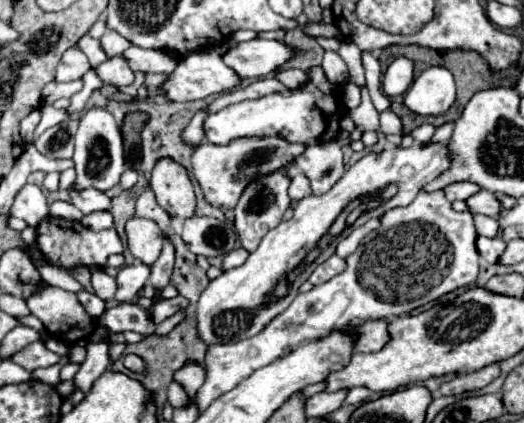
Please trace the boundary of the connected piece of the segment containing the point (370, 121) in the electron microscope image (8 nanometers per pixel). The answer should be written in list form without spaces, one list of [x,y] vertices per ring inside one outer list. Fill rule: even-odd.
[[[361,86],[361,104],[355,110],[351,110],[349,116],[357,124],[357,130],[351,132],[351,140],[359,140],[361,132],[365,132],[365,130],[377,130],[379,128],[379,112],[375,110],[365,86]]]

